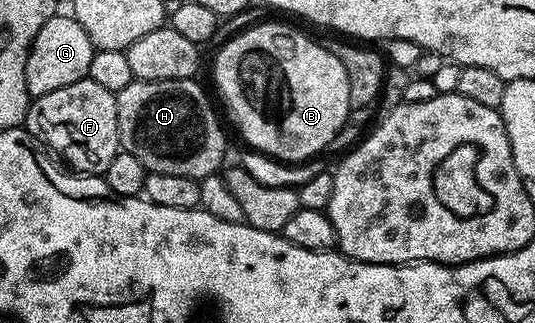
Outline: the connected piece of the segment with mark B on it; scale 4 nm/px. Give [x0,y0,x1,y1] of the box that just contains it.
[214,24,352,162]

